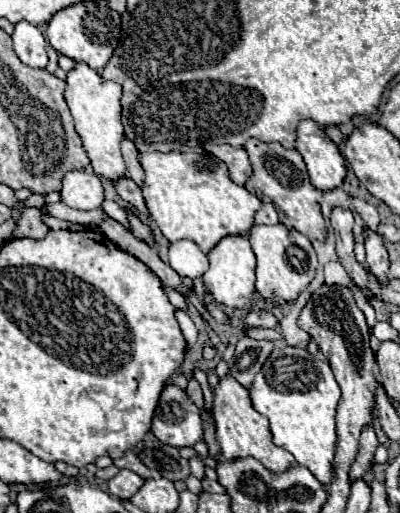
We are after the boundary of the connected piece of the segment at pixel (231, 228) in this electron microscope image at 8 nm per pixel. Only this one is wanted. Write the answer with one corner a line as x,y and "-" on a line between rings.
154,152
140,154
140,164
146,170
142,192
150,218
168,242
186,238
208,254
224,236
246,236
250,232
254,214
260,210
262,202
244,186
230,180
226,164
216,156
196,152

